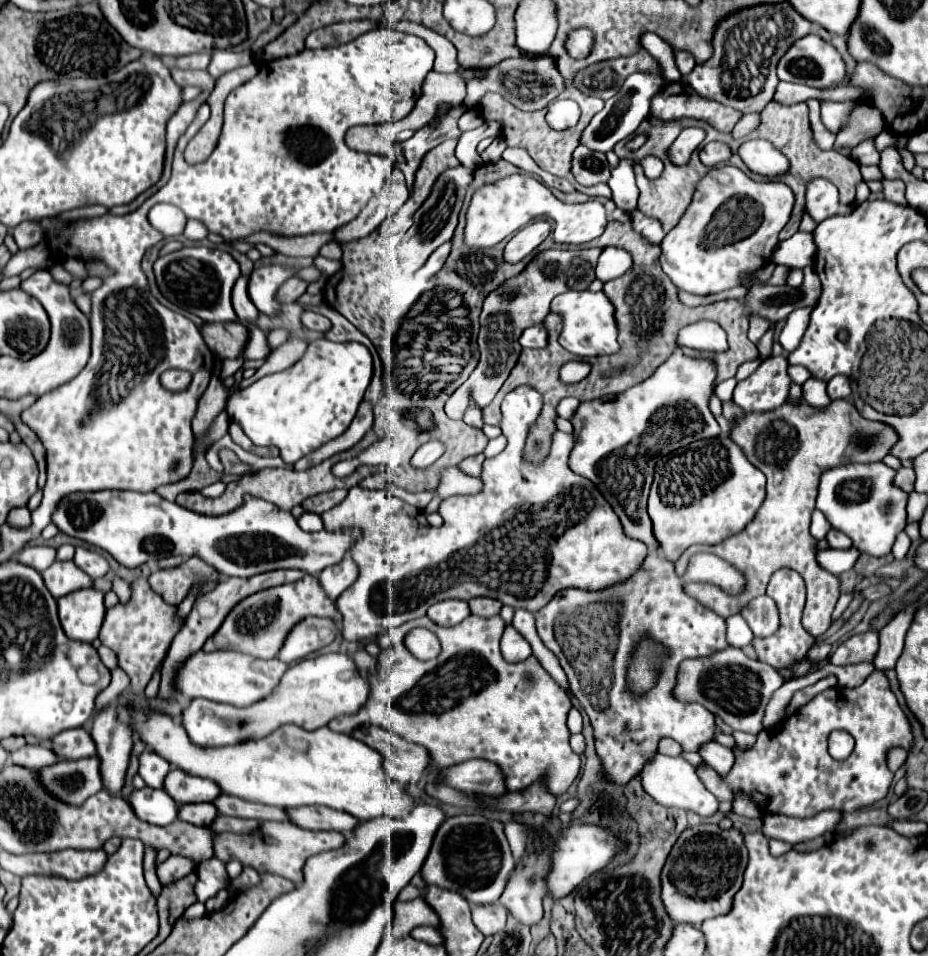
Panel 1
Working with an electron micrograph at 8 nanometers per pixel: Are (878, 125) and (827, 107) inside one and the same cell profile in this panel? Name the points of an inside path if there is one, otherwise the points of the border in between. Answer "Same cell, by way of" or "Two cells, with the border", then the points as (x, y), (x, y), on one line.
Two cells, with the border (837, 134), (842, 131), (842, 128), (846, 127), (847, 123), (849, 123), (850, 114), (853, 113), (855, 107), (857, 107), (857, 105), (861, 102)

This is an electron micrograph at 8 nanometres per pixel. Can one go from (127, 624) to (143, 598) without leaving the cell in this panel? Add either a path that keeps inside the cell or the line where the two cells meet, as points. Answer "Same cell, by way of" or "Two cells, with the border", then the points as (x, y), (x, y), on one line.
Same cell, by way of (142, 610)

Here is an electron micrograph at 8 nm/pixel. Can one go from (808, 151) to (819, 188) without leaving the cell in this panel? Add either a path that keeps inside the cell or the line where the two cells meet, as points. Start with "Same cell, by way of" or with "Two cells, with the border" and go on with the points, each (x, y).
Two cells, with the border (805, 211), (807, 185), (814, 178), (830, 180), (832, 184), (839, 187), (840, 202), (845, 205), (854, 204)

